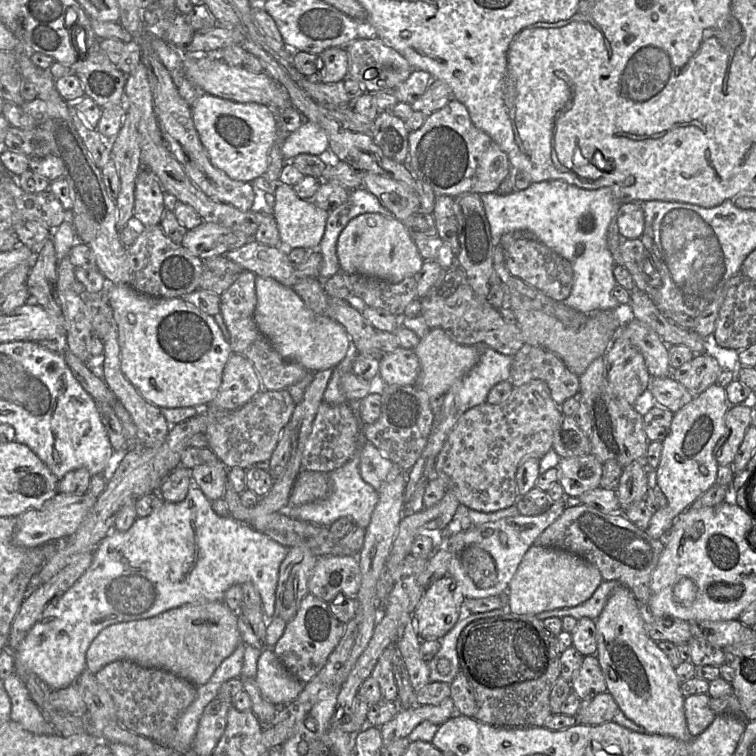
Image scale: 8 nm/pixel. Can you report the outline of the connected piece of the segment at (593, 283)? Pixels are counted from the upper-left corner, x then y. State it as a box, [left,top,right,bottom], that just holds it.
[480,180,621,313]

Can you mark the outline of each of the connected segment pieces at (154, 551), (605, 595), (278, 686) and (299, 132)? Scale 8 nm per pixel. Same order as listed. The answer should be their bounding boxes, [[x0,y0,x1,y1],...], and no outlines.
[[3,473,288,735],[536,580,621,621],[255,648,304,707],[281,120,328,162]]

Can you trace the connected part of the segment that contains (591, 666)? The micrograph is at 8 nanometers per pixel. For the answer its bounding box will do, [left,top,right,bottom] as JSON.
[571,655,607,701]

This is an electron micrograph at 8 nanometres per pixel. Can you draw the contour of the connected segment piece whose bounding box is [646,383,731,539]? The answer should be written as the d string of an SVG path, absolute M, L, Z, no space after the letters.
M715 383L674 413L670 431L662 442L660 463L656 469L657 487L665 495L667 506L651 517L646 530L651 538L660 539L675 518L716 483L719 465L714 448L725 433L725 416L730 406L725 388Z

